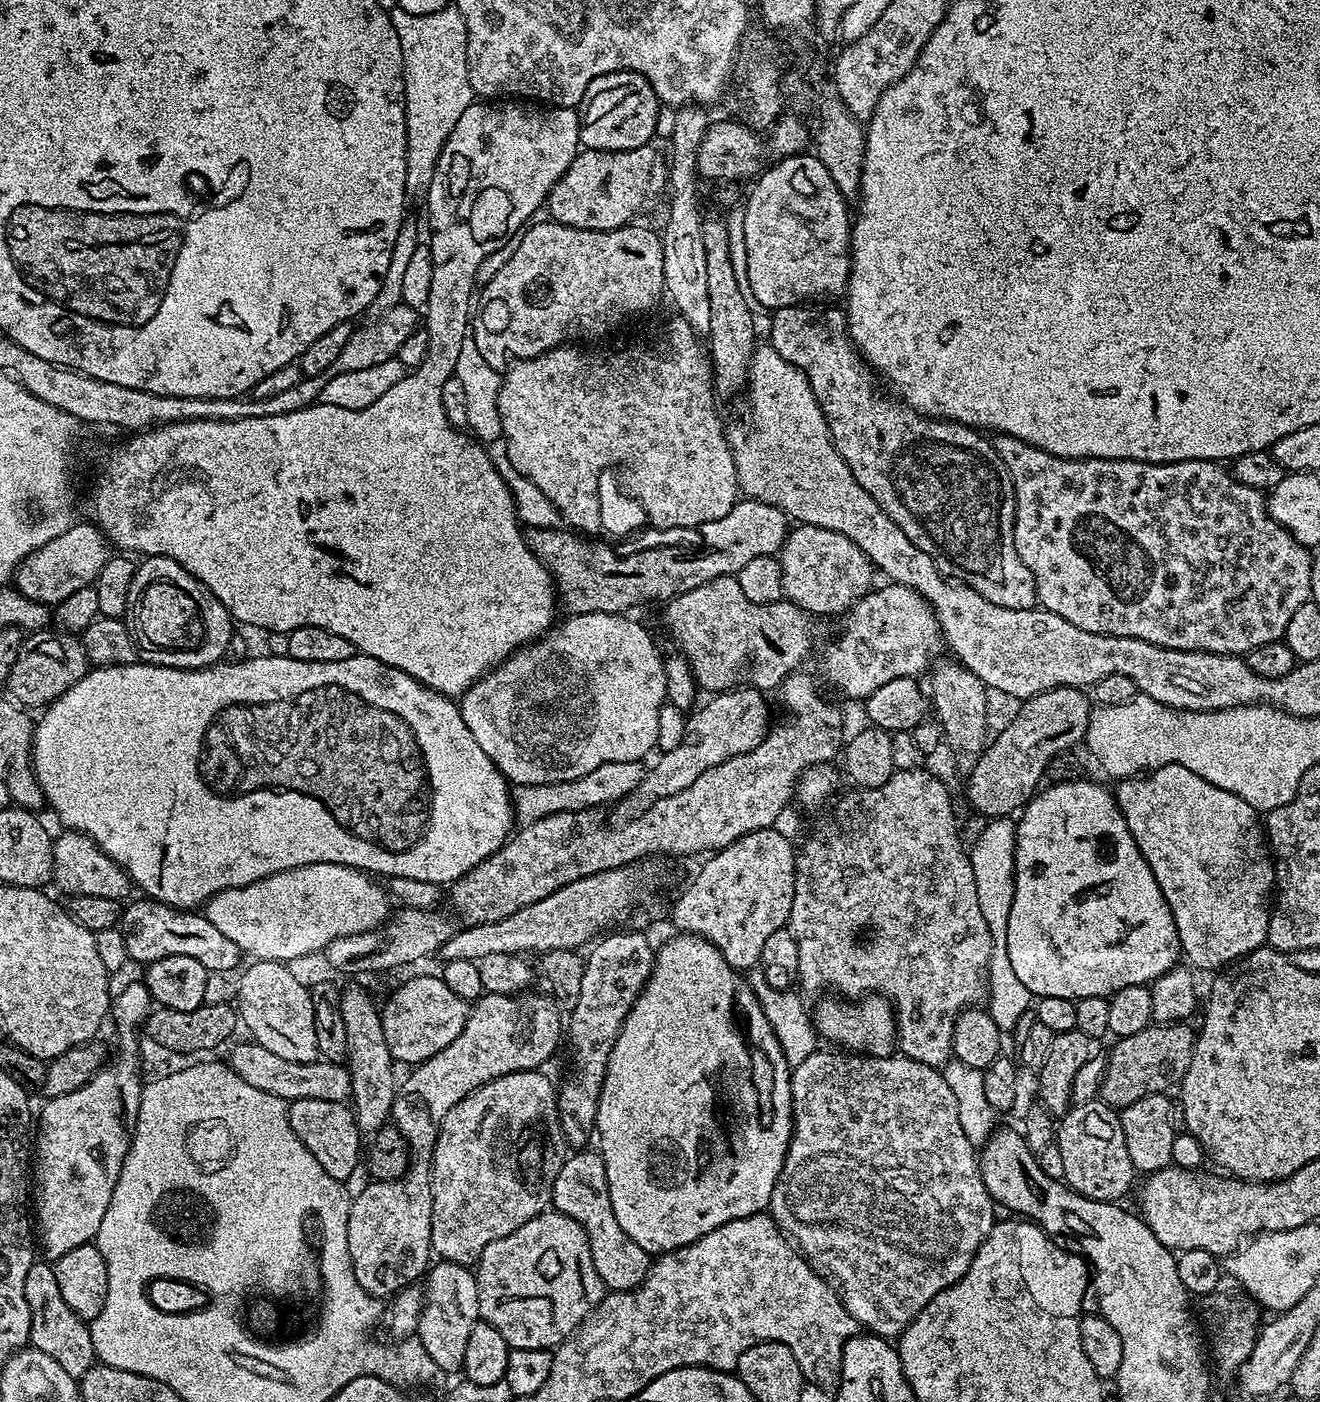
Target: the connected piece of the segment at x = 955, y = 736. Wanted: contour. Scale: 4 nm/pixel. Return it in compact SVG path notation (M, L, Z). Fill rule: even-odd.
M937 659L931 665L930 704L933 709L936 707L934 716L944 730L944 740L947 741L947 744L961 757L975 758L984 751L986 737L989 735L988 696L990 697L990 692L973 672L961 666L955 659L947 659Z

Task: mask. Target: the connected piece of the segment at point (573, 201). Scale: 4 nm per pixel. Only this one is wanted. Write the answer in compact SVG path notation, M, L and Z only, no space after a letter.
M646 143L634 150L622 150L621 152L599 152L593 148L584 148L577 152L566 174L562 174L562 178L558 178L558 182L550 190L546 201L547 215L557 224L599 232L609 232L633 223L639 217L636 215L646 211L660 195L664 196L669 187L669 161L665 153L662 154L652 147L651 143Z

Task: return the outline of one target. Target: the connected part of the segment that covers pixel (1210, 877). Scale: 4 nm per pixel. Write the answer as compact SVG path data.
M1167 764L1161 768L1153 768L1139 776L1121 779L1117 784L1120 785L1114 788L1114 795L1122 814L1126 818L1126 826L1130 830L1142 858L1146 858L1146 862L1162 890L1162 894L1170 906L1170 914L1174 914L1174 926L1178 930L1183 959L1196 970L1199 970L1199 968L1220 970L1231 964L1232 961L1250 954L1254 949L1265 947L1268 938L1270 897L1274 892L1276 870L1273 857L1270 855L1270 845L1266 839L1266 828L1262 823L1261 813L1257 812L1254 806L1250 806L1250 802L1238 798L1238 794L1230 794L1230 790L1222 790L1218 786L1206 782L1198 774L1194 774L1194 770L1186 770L1186 766L1178 766L1177 764Z

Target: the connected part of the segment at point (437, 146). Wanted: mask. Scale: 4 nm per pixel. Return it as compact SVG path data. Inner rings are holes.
M449 4L440 11L430 14L410 14L395 7L390 13L391 24L398 34L398 42L402 49L403 82L404 82L404 113L407 126L407 164L406 188L407 197L423 199L433 181L438 156L450 131L468 105L475 99L475 92L470 86L469 68L466 62L466 26L461 12L455 5Z

